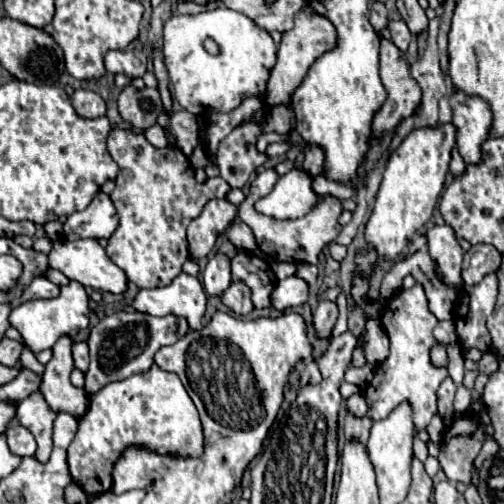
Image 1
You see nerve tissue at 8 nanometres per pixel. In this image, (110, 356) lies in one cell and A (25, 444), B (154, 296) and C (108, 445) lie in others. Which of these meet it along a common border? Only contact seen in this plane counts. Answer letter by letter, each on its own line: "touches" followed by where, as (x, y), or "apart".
A: apart
B: touches (163, 315)
C: touches (122, 379)

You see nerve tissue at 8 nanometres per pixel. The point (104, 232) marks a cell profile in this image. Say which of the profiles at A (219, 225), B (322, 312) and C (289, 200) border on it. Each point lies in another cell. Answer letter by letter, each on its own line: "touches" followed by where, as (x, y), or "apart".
A: apart
B: apart
C: apart

